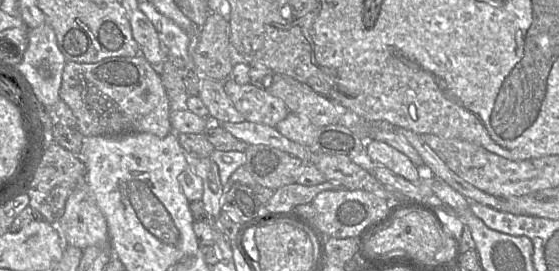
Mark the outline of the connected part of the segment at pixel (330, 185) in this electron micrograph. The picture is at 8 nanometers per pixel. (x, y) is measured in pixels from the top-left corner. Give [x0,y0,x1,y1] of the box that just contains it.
[260,181,345,215]

